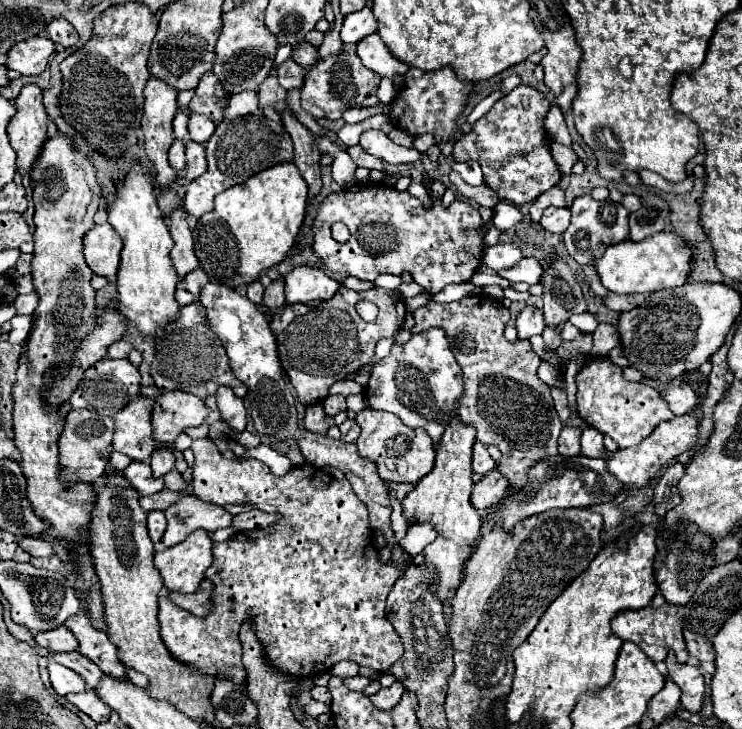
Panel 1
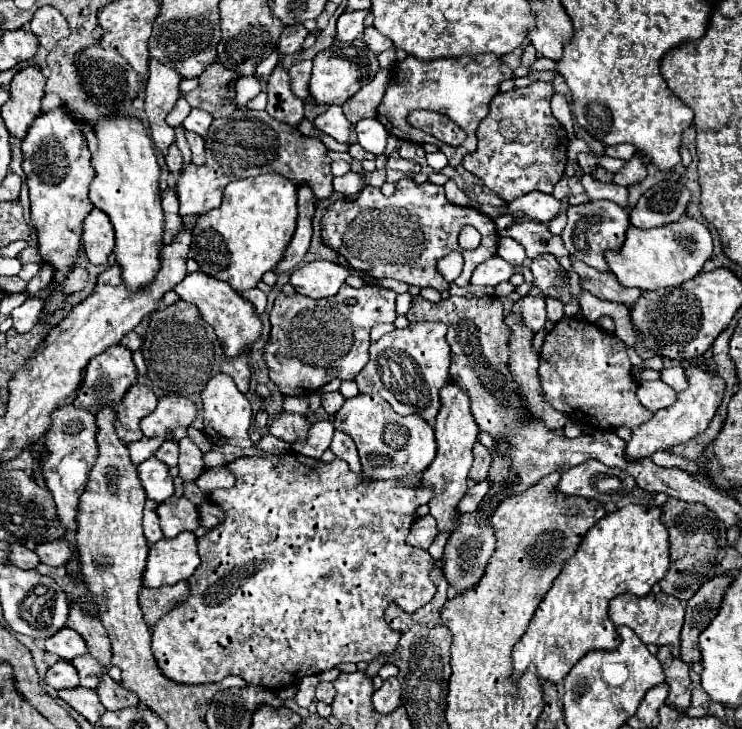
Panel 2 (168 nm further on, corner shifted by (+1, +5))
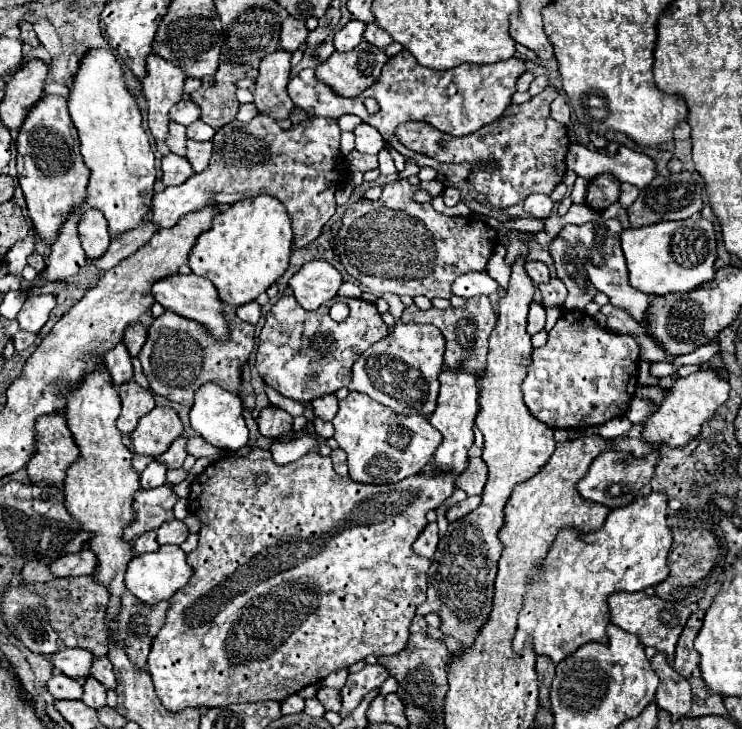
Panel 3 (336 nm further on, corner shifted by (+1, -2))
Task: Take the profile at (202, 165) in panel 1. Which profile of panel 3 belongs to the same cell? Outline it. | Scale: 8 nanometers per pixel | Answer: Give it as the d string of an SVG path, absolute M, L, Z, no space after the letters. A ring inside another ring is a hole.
M188 140L188 162L192 164L192 168L196 172L202 172L206 170L208 166L208 160L210 160L210 154L212 154L212 142L196 142L196 140Z

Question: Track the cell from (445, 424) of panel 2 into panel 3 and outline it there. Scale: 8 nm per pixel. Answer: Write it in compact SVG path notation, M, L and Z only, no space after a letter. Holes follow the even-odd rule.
M444 370L440 374L440 396L438 396L438 406L434 414L430 416L432 426L442 434L442 444L438 446L434 454L436 462L436 472L444 474L460 474L468 466L468 450L474 444L474 418L478 414L478 382L472 374L466 374L462 370Z

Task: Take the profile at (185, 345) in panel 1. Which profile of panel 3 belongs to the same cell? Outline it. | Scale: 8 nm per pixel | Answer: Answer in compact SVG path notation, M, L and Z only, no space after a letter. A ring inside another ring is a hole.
M170 310L158 316L148 328L146 344L142 346L138 360L150 382L150 390L172 402L192 406L194 392L206 382L218 382L228 392L242 394L242 366L250 358L255 343L255 325L242 322L232 310L232 340L216 342L206 326L182 318Z

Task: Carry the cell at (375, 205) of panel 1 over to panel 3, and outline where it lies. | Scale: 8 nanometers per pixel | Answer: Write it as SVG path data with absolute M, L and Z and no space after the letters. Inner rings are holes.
M406 178L396 180L392 184L382 186L380 200L366 200L360 198L354 202L342 216L342 228L336 236L336 252L340 256L342 266L346 272L358 280L366 290L372 294L384 294L394 292L400 296L426 296L430 300L434 298L452 298L452 280L468 274L472 270L486 270L486 264L498 244L498 232L490 228L484 220L476 216L444 216L432 208L430 202L418 204L414 200L414 194L418 190L426 190L430 196L436 196L442 192L440 180L420 182L418 186L410 186Z

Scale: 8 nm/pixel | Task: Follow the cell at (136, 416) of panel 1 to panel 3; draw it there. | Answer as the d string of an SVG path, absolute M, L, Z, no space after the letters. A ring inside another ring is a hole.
M134 380L126 382L124 386L118 386L118 394L122 400L122 414L116 422L122 436L128 436L134 432L138 420L148 414L156 404L150 390L144 390Z

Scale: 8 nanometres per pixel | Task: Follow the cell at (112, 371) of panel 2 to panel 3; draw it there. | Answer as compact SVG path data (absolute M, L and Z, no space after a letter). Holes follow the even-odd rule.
M118 344L114 346L102 360L106 372L110 374L112 378L112 384L114 386L120 386L128 380L132 380L132 362L130 362L130 354L126 350L124 344Z

